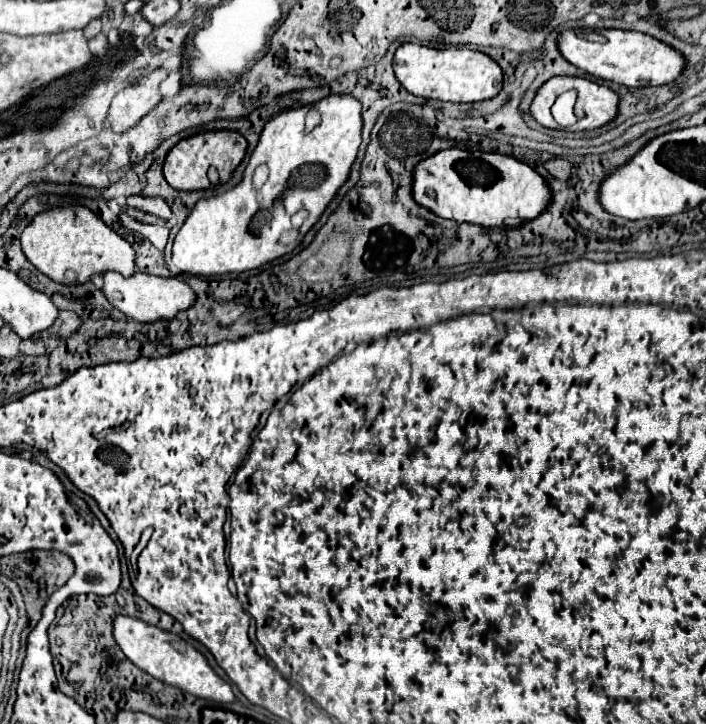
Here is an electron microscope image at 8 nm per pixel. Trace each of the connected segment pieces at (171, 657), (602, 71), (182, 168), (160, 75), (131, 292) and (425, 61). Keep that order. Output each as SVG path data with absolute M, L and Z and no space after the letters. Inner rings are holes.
M117 617L115 619L115 627L113 627L113 635L117 645L121 647L121 651L125 653L127 659L131 659L141 671L149 673L151 677L179 687L185 693L191 693L195 697L201 699L209 699L215 703L231 703L235 701L235 695L231 691L231 685L227 681L223 681L207 663L207 659L187 641L183 641L181 637L167 633L163 629L157 629L153 625L147 625L139 619L131 619L131 617Z
M621 29L563 31L559 37L559 51L569 63L579 67L581 71L627 87L667 85L673 83L687 67L687 61L681 55L681 51L639 31L621 31Z
M207 131L207 133L197 133L189 139L179 141L167 155L163 175L167 183L179 191L201 191L209 189L211 181L207 177L209 167L215 167L219 173L219 181L225 183L231 179L233 171L237 165L243 161L247 151L247 141L237 133L237 131Z
M159 67L149 77L117 93L105 119L107 125L115 133L125 133L131 127L135 127L161 101L159 85L165 77L167 77L167 71Z
M105 273L103 275L103 293L109 299L111 305L115 305L119 311L123 311L129 319L141 321L141 323L155 323L159 319L173 319L177 313L189 309L195 301L197 295L195 291L181 279L177 277L155 277L155 275L145 275L145 273L135 273L133 277L123 277L119 273Z
M405 43L395 53L395 75L399 83L413 95L451 103L485 101L503 89L501 67L485 53L471 49L433 49L419 43Z

